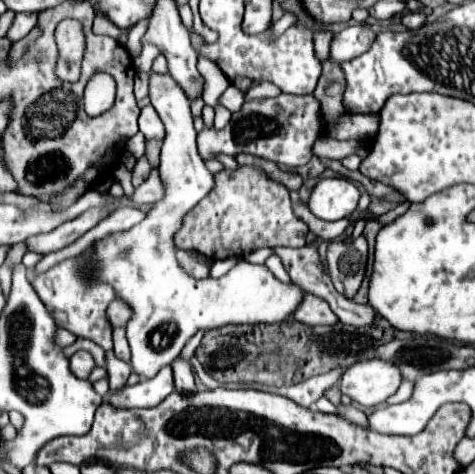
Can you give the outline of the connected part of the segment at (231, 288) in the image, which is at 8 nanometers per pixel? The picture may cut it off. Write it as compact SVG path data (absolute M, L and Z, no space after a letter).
M152 72L150 102L166 126L160 154L160 172L166 194L154 204L146 220L128 232L110 234L94 244L102 266L102 274L98 276L102 276L102 282L112 284L118 298L128 302L134 310L126 326L126 336L132 350L130 364L140 378L152 378L162 366L172 364L184 344L198 330L212 330L226 324L276 324L288 318L302 300L302 288L296 284L282 284L264 266L246 260L238 260L228 274L216 280L194 280L178 266L172 236L178 232L182 216L210 194L214 188L214 174L198 158L190 102L170 74Z

